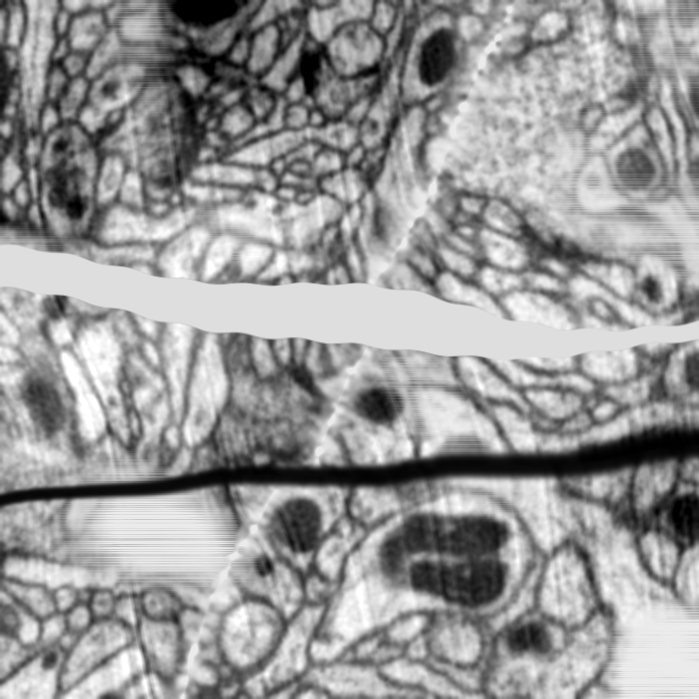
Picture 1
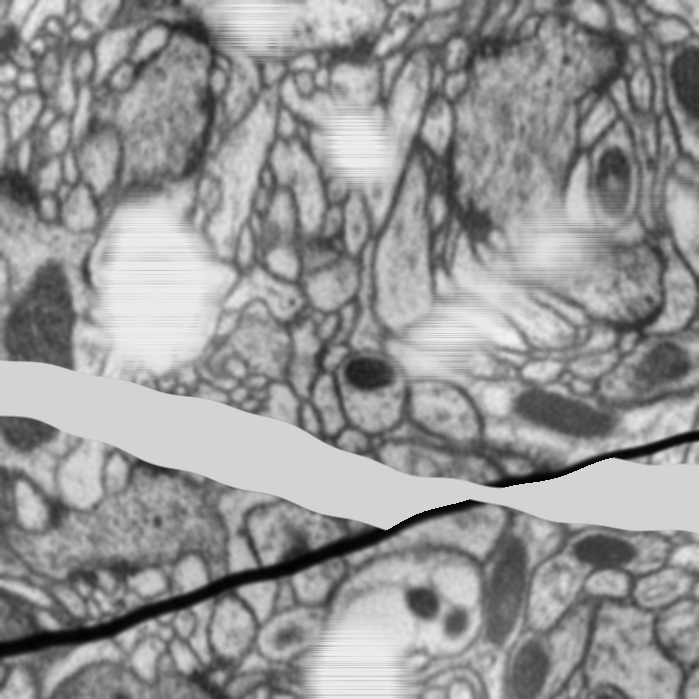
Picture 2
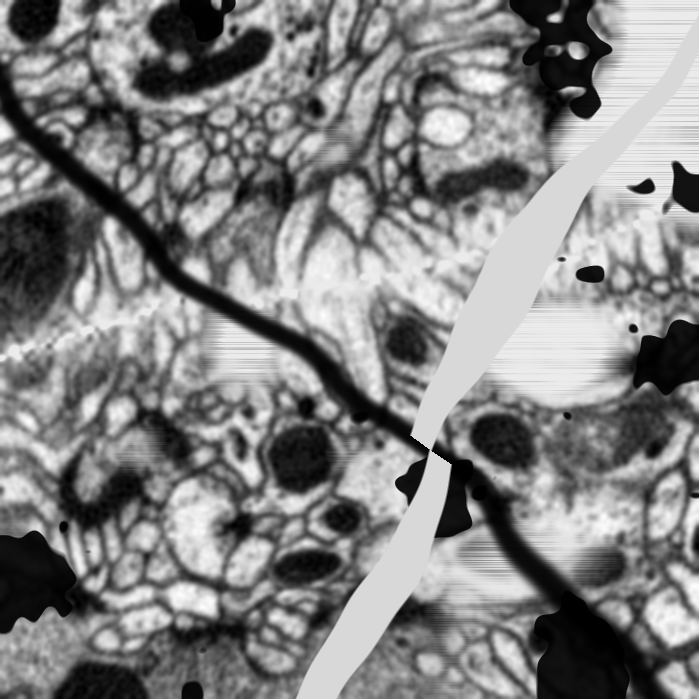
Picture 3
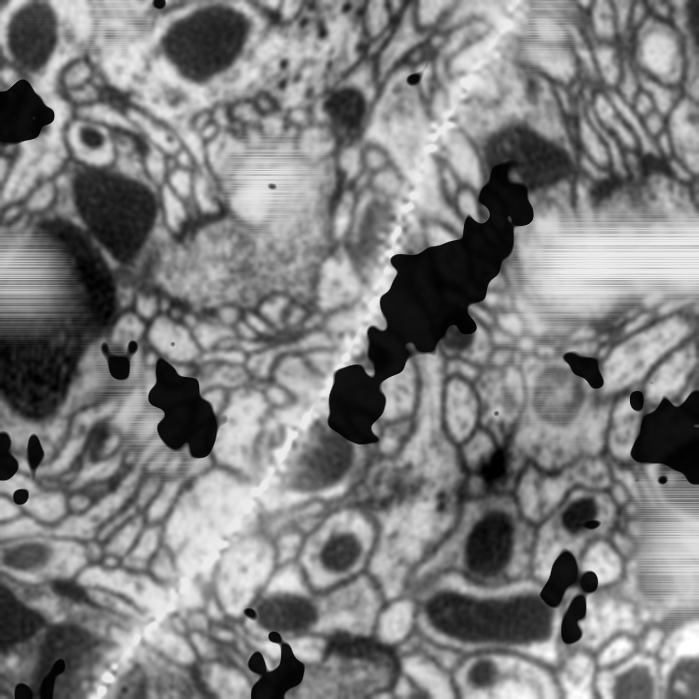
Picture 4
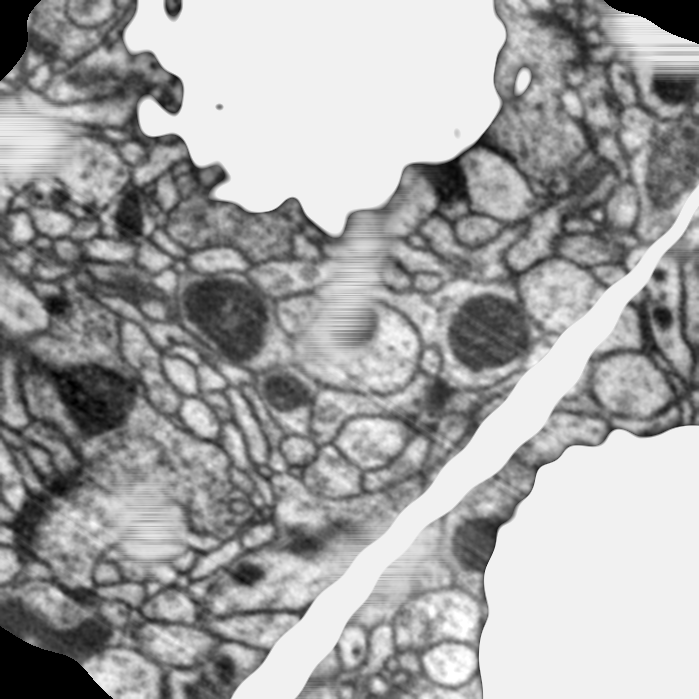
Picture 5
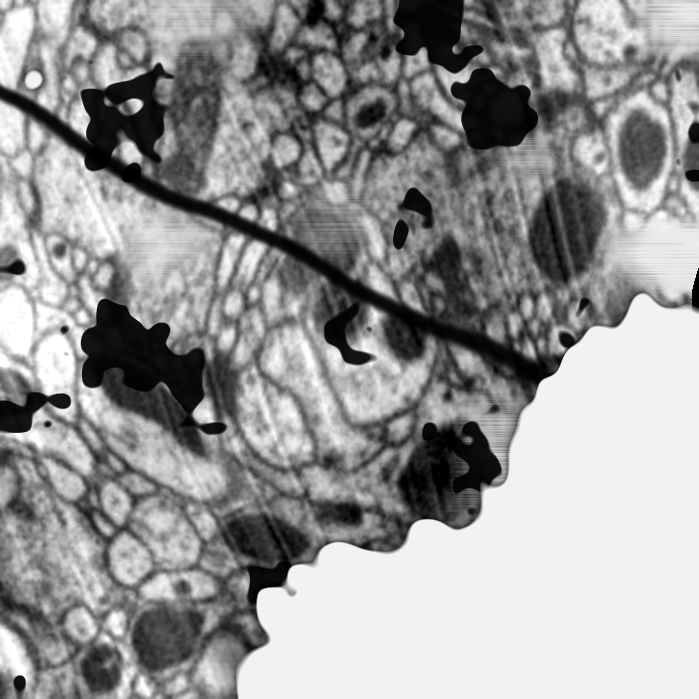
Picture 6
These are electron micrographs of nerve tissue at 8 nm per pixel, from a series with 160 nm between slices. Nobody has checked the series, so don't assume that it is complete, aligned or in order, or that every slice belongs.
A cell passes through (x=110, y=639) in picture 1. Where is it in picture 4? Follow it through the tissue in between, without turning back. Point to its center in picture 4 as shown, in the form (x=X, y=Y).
(x=138, y=560)

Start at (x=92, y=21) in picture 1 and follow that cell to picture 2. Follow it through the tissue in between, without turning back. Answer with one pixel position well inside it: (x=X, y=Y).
(x=101, y=3)

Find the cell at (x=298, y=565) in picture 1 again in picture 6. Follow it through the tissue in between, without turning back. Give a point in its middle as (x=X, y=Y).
(x=440, y=474)

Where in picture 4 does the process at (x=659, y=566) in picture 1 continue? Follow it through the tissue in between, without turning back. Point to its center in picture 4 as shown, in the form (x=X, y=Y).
(x=603, y=564)

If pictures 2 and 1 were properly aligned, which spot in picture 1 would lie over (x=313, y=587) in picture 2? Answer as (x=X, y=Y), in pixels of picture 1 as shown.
(x=332, y=564)

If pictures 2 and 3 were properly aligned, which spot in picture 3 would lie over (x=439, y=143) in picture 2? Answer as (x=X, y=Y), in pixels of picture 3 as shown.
(x=384, y=143)

